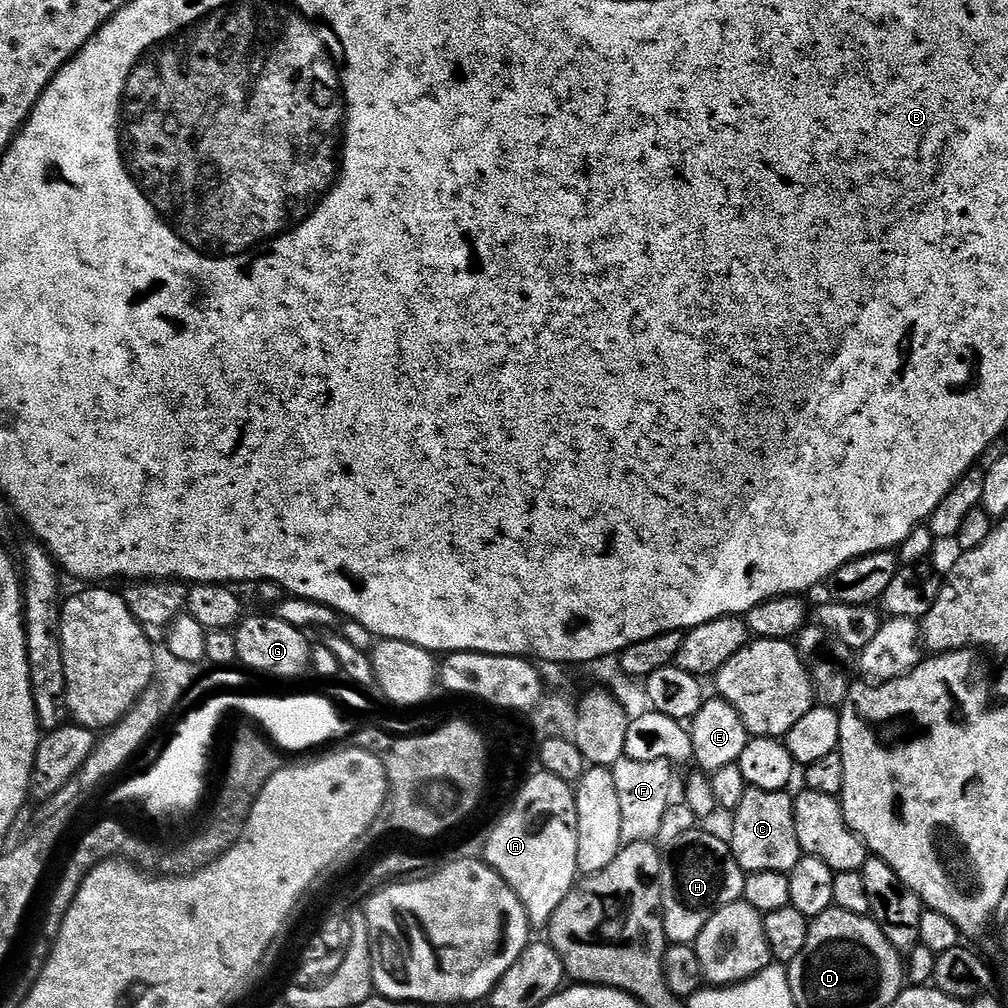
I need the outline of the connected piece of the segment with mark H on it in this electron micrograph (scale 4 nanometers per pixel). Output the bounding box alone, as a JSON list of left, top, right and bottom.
[662,830,746,945]

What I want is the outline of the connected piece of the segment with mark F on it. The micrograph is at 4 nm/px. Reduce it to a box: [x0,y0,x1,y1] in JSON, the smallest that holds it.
[611,757,675,845]

